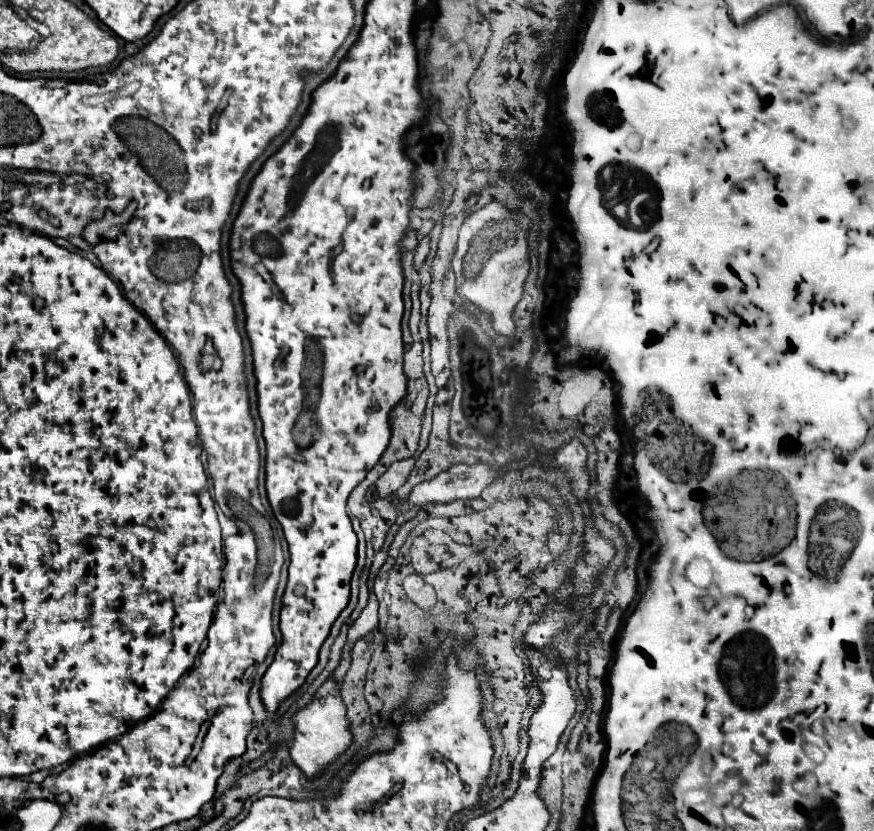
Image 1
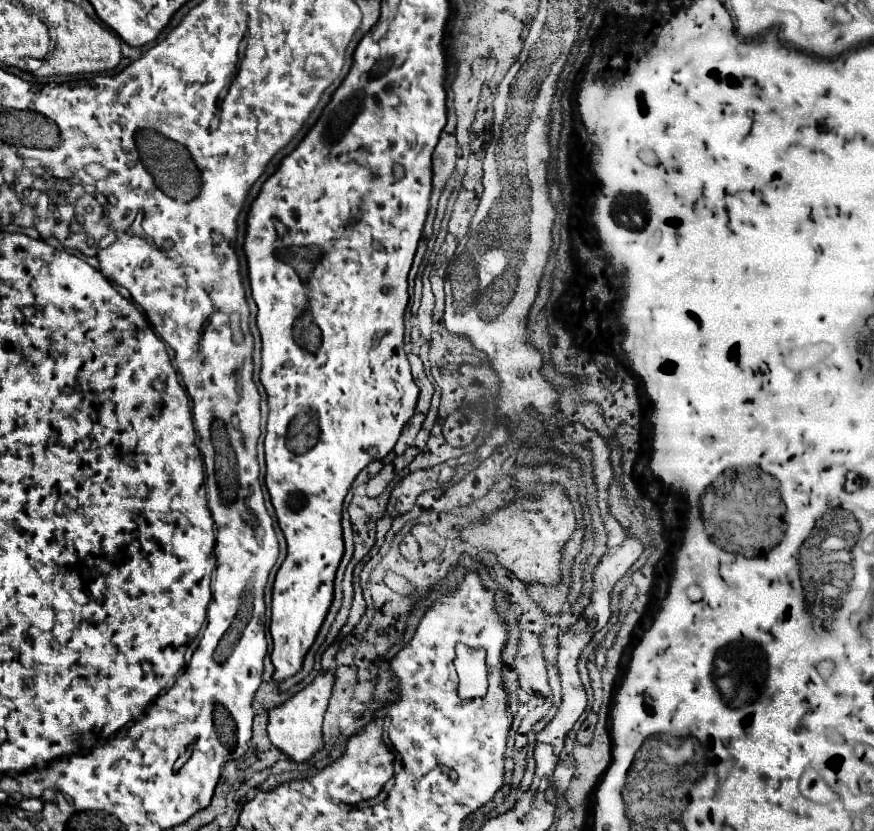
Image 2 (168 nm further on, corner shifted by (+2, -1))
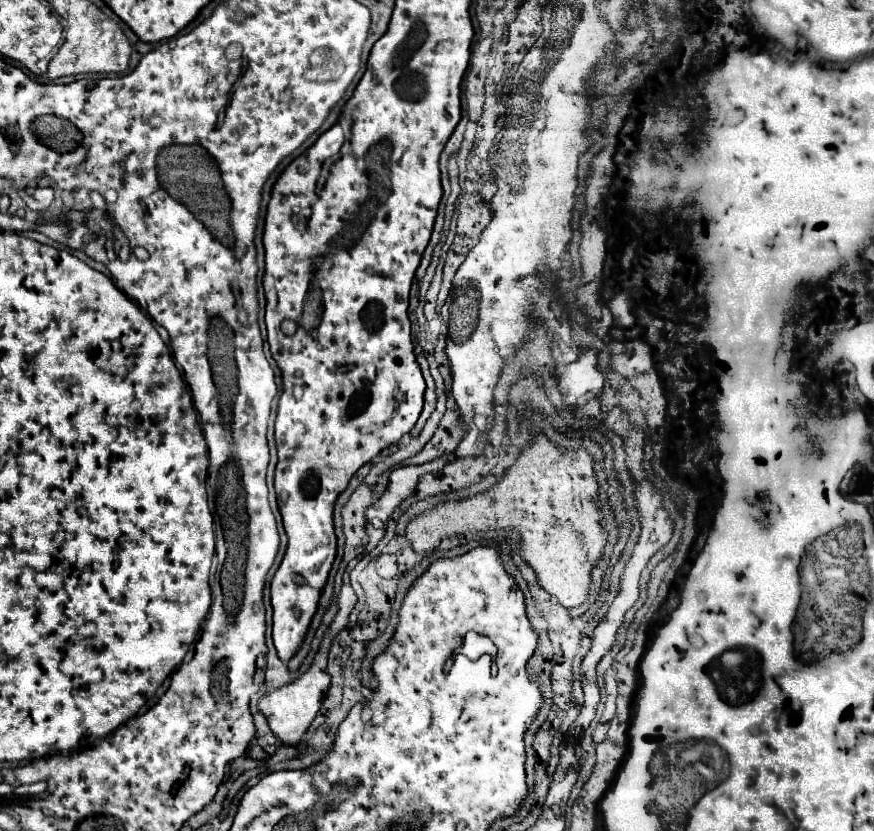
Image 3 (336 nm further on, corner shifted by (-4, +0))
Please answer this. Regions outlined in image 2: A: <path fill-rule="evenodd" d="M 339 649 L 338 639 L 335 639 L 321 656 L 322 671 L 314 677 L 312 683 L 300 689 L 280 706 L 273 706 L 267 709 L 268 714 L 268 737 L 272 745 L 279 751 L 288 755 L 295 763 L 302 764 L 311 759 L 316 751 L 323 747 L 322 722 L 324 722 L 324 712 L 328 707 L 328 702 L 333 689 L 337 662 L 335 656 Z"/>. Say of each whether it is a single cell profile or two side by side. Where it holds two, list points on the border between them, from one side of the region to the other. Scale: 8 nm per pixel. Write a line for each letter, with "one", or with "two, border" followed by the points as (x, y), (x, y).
A: one

